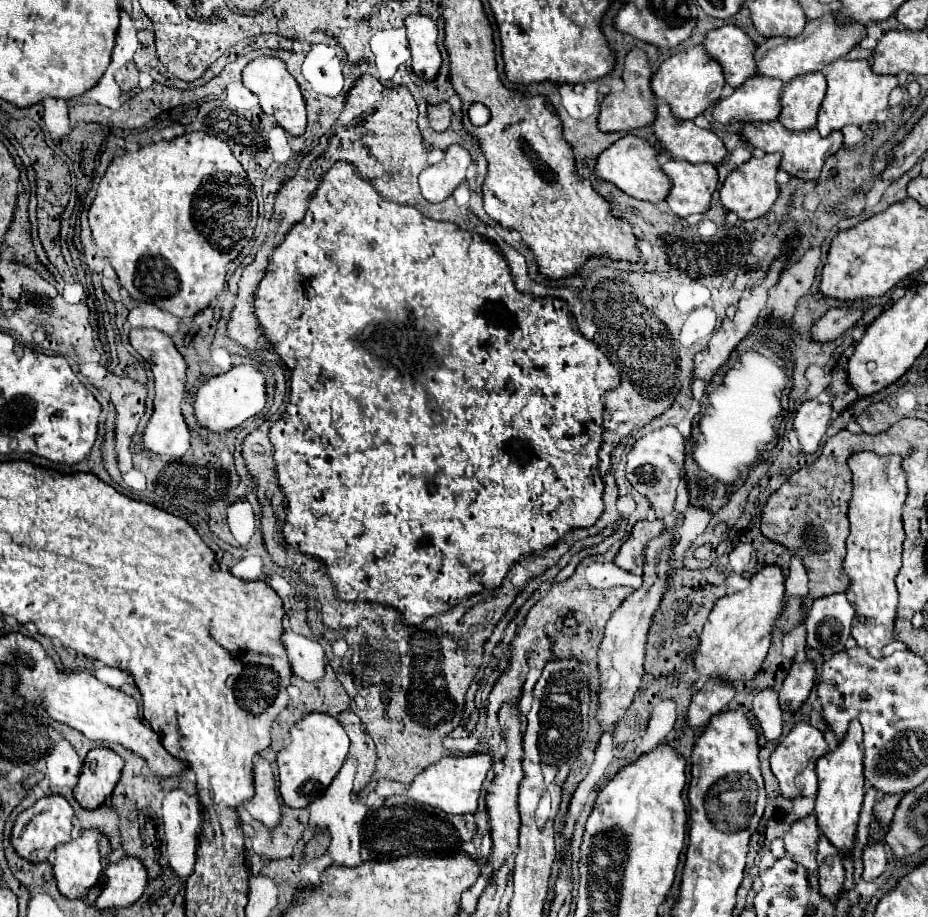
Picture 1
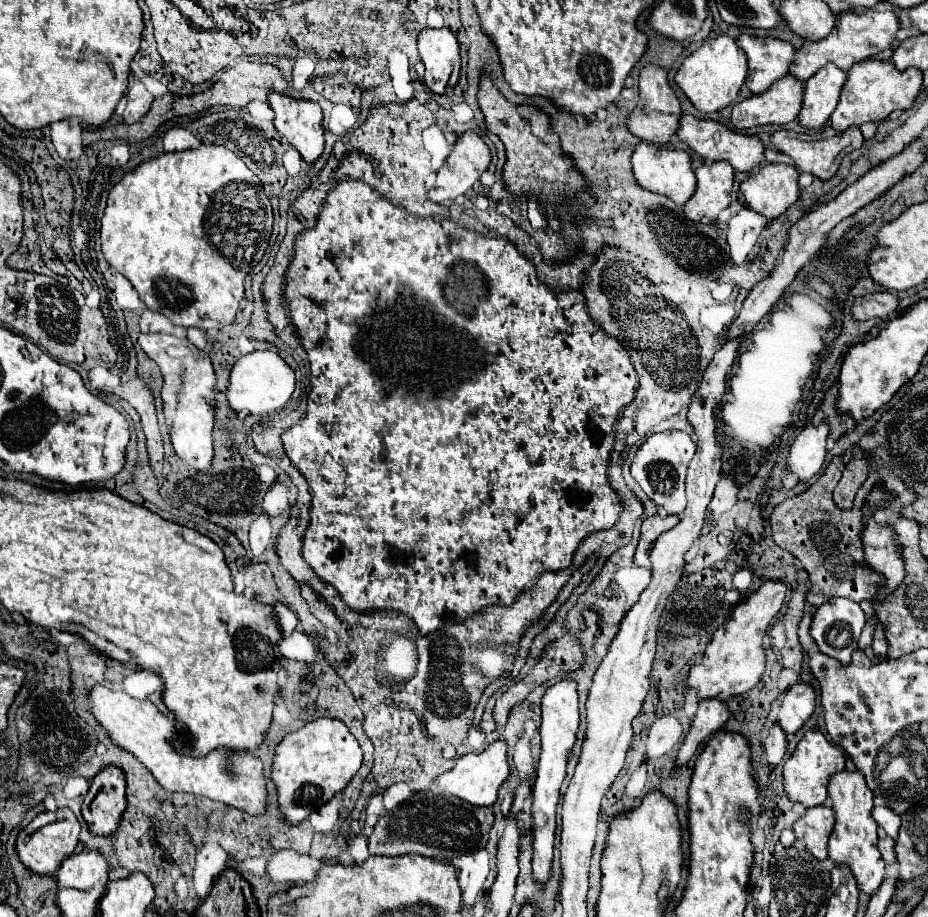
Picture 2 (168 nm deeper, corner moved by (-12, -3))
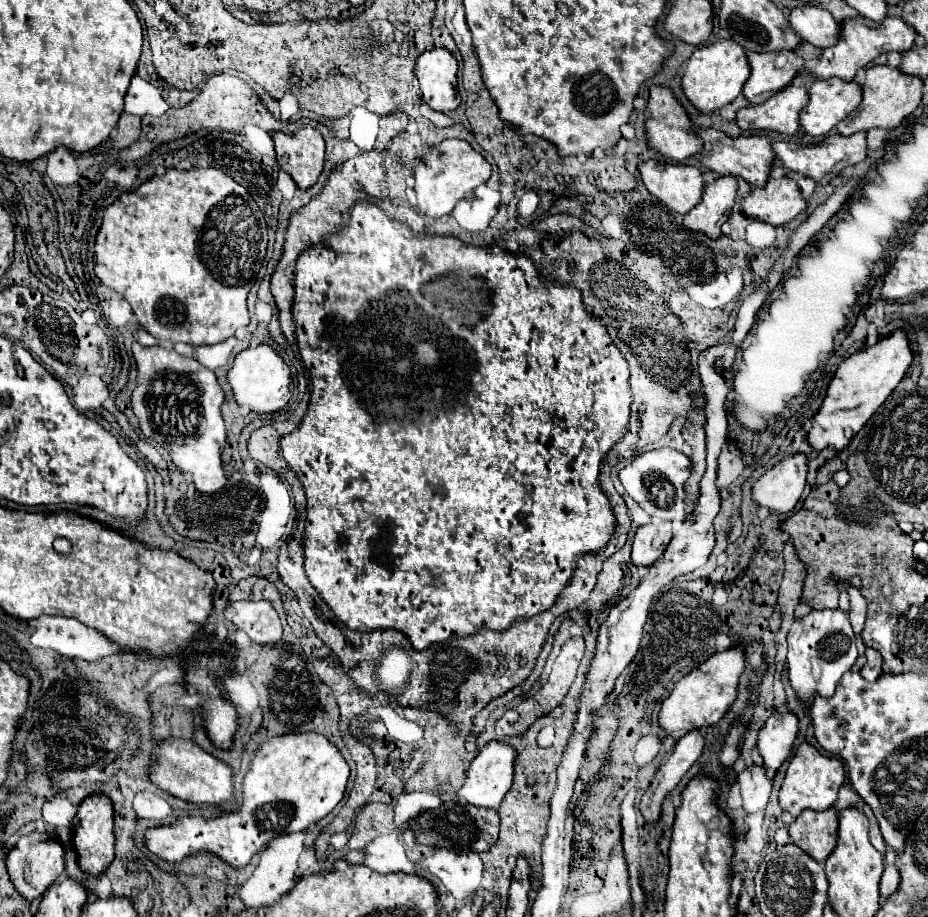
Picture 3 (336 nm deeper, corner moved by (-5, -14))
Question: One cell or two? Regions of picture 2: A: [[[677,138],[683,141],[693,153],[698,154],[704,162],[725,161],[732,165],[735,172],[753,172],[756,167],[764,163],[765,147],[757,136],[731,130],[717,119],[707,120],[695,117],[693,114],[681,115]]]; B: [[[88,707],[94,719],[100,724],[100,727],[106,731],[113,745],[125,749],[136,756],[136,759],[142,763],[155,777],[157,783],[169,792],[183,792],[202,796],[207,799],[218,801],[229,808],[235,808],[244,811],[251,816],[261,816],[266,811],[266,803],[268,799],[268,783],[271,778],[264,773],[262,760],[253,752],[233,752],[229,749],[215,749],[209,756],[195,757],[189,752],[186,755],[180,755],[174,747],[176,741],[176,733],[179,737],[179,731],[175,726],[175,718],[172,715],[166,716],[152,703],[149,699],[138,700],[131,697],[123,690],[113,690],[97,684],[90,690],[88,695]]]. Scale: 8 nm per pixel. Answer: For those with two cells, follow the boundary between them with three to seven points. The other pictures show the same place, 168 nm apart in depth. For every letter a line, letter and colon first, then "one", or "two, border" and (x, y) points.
A: one
B: one

